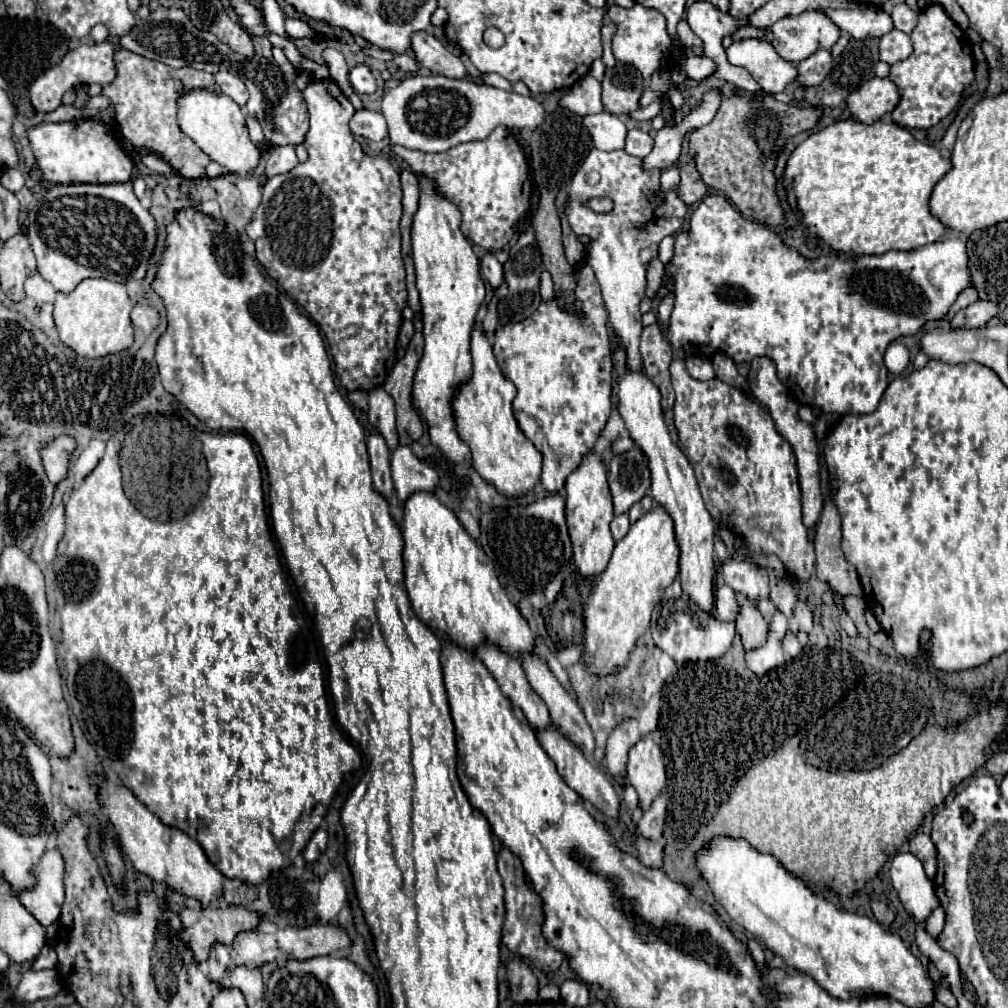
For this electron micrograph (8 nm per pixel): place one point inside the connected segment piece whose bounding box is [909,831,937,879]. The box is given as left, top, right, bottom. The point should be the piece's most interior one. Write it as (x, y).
(921, 846)

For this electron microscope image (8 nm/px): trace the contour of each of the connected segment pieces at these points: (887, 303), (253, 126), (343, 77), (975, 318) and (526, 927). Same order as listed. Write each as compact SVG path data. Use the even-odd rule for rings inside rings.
M711 193L707 195L697 209L691 213L689 217L689 229L681 231L675 235L675 251L673 251L673 261L669 261L665 265L665 277L663 277L663 285L657 291L657 299L663 299L665 295L673 293L673 313L671 313L671 321L669 321L669 341L675 349L681 349L685 355L711 355L715 351L723 351L729 359L733 359L735 363L749 363L755 357L767 355L777 363L777 373L783 385L787 385L787 389L795 395L795 399L801 405L809 405L809 407L817 407L823 413L871 413L875 411L885 387L887 387L887 369L883 365L883 353L887 349L887 345L901 337L901 335L917 335L927 321L939 321L947 315L949 307L955 303L957 295L969 285L969 267L967 267L967 247L963 239L957 237L947 237L945 241L937 241L925 247L919 247L915 251L889 251L885 255L863 255L863 257L847 257L847 255L837 255L831 253L827 257L819 257L815 261L801 257L795 249L787 247L781 237L777 237L773 231L765 229L759 223L747 221L741 217L741 213L731 207L731 203L717 195ZM667 281L673 281L673 289L669 291Z
M247 117L247 127L249 127L251 141L253 141L255 145L261 145L261 143L263 143L263 131L261 131L259 123L257 123L253 117Z
M327 47L321 55L323 55L325 63L329 65L331 79L337 81L337 85L339 85L341 91L347 95L347 99L353 103L353 107L355 107L357 111L361 111L361 109L363 109L363 101L361 101L361 97L351 89L351 85L349 85L349 81L347 81L349 67L347 67L347 63L345 63L345 57L343 57L337 49L331 49L331 47Z
M977 300L965 309L961 309L953 319L951 327L983 327L989 319L993 319L1005 304L996 301Z
M501 849L501 855L497 859L499 865L499 875L503 879L505 885L505 925L503 925L503 945L521 957L527 957L527 961L531 961L537 969L541 971L555 971L559 969L559 965L563 963L563 953L553 949L551 945L547 945L547 941L541 935L541 923L543 923L543 907L541 907L541 899L535 895L535 891L531 889L529 881L525 879L523 873L523 865L519 861L519 857L515 857L509 849Z

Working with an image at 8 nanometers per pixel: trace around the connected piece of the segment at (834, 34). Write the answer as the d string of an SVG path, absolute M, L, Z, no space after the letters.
M803 11L801 15L787 15L765 29L763 39L773 45L773 49L789 63L799 63L813 55L817 49L831 49L841 37L839 25L835 25L825 11Z

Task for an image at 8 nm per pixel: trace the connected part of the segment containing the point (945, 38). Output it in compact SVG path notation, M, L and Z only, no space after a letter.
M929 3L919 11L919 23L911 33L911 39L915 47L913 55L891 65L889 71L889 79L901 93L897 107L891 111L891 119L899 127L907 129L931 129L959 105L963 89L975 79L975 61L971 55L973 43L969 35L965 35L957 23L947 17L939 3Z

